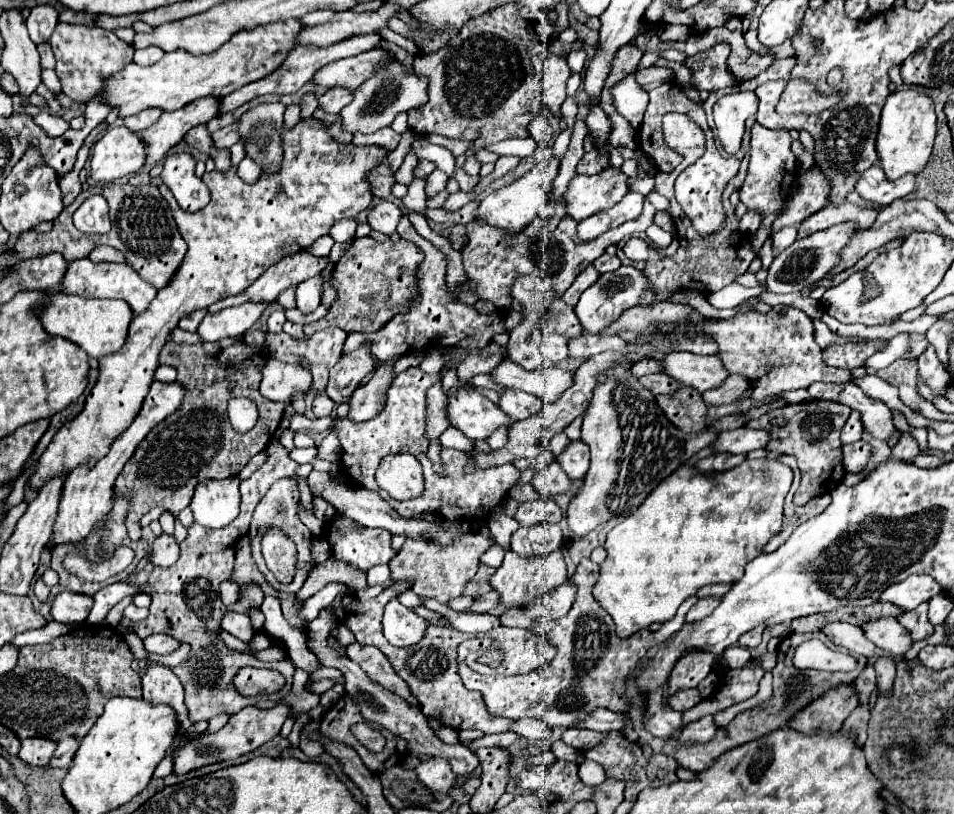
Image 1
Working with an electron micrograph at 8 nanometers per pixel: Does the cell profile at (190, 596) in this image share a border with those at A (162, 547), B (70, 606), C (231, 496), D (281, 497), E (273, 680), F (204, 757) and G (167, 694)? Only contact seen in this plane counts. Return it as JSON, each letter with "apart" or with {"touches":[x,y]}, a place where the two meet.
{"A":{"touches":[174,562]},"B":{"touches":[90,610]},"C":{"touches":[231,521]},"D":{"touches":[266,492]},"E":{"touches":[261,693]},"F":{"touches":[243,708]},"G":{"touches":[184,695]}}

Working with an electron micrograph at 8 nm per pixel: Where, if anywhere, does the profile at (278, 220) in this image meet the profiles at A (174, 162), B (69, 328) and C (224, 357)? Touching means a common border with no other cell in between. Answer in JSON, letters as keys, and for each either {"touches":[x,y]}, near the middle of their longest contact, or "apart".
{"A":{"touches":[198,210]},"B":{"touches":[123,343]},"C":{"touches":[160,351]}}

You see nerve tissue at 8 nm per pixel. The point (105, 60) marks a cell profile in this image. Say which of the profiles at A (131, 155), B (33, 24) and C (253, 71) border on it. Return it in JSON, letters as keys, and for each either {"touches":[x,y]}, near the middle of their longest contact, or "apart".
{"A":"apart","B":{"touches":[52,32]},"C":{"touches":[111,73]}}

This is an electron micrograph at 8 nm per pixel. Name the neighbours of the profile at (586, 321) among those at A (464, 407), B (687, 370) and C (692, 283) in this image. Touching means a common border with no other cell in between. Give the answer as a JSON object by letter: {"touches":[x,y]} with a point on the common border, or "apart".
{"A":"apart","B":"apart","C":{"touches":[646,287]}}

